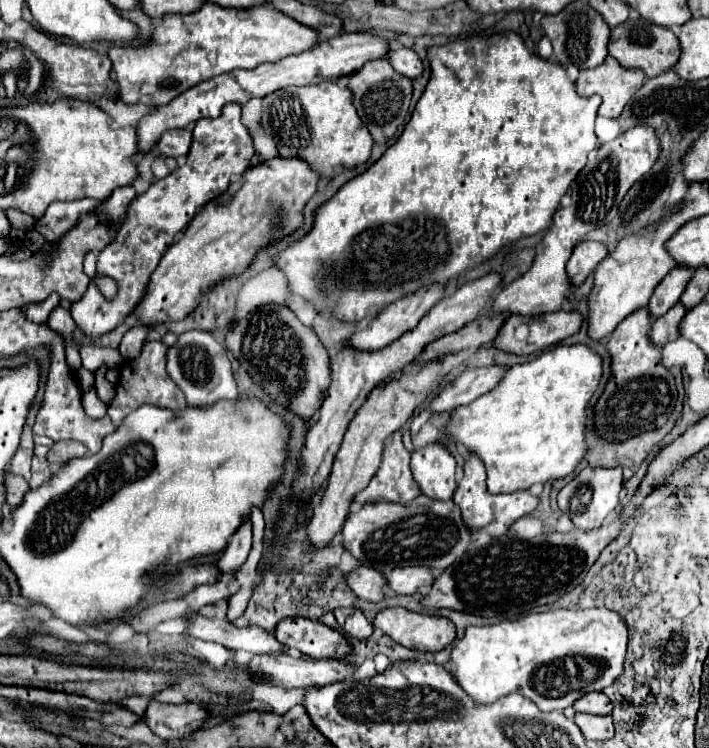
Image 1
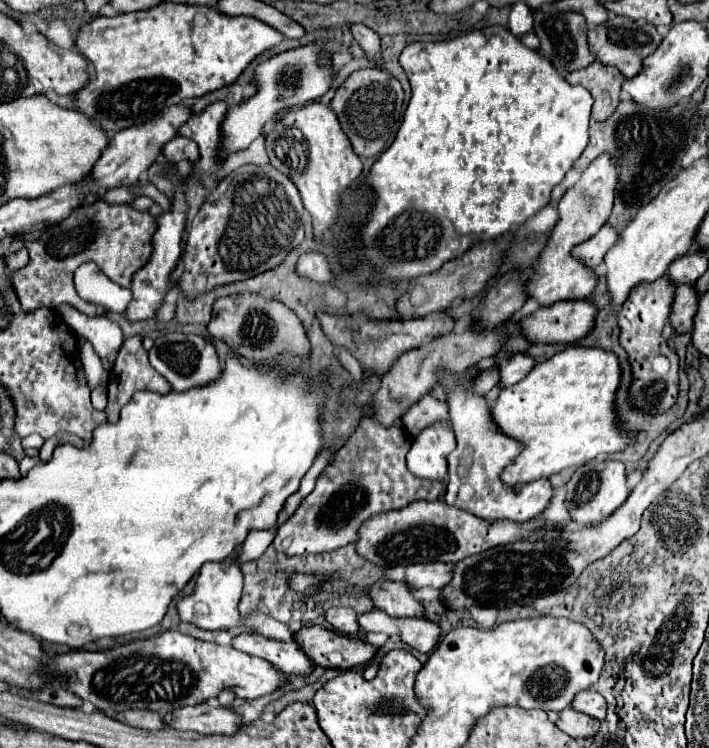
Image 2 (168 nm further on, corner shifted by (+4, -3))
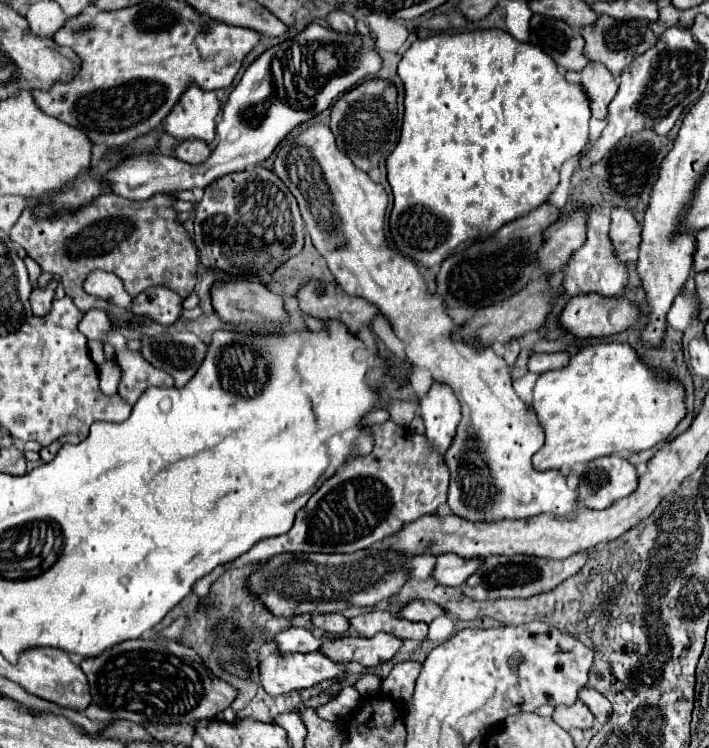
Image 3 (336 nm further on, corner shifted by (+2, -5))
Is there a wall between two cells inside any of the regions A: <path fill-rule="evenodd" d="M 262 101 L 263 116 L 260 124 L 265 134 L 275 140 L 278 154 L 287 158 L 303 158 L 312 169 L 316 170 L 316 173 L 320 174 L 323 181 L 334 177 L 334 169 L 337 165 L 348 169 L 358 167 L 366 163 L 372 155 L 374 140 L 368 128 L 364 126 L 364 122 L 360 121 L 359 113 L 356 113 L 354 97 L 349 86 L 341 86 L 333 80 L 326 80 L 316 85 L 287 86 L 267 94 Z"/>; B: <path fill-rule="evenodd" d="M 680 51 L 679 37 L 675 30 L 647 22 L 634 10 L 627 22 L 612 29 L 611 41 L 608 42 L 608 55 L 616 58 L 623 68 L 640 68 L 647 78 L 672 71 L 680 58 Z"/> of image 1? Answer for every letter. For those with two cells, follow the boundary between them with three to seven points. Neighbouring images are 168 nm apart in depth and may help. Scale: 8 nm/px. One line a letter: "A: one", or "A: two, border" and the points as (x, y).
A: one
B: one

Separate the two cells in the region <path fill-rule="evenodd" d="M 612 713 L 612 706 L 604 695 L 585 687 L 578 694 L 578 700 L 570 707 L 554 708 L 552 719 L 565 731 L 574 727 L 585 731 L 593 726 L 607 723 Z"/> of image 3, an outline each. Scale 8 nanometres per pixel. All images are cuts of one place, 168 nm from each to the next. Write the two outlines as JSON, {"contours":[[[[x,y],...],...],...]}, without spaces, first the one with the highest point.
{"contours":[[[[585,687],[579,691],[578,700],[581,700],[591,711],[597,725],[607,723],[608,719],[610,719],[612,713],[611,703],[598,691]]],[[[581,700],[575,701],[570,707],[554,708],[552,719],[559,727],[568,732],[574,727],[585,731],[596,725],[593,714]]]]}

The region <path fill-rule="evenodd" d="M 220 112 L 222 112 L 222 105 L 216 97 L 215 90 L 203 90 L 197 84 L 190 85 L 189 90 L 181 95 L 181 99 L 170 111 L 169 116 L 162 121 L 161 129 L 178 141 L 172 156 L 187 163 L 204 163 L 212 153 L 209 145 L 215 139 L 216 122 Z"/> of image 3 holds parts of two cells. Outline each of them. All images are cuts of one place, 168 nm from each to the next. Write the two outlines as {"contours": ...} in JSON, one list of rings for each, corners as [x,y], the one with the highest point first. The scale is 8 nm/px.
{"contours":[[[[197,84],[190,85],[169,116],[162,121],[161,129],[178,142],[194,139],[211,145],[216,136],[220,112],[222,105],[215,90],[203,90]]],[[[188,139],[176,144],[172,156],[187,163],[199,164],[204,163],[211,156],[211,153],[212,149],[207,143],[200,140]]]]}

